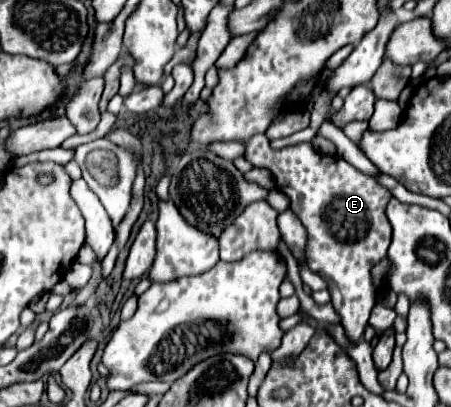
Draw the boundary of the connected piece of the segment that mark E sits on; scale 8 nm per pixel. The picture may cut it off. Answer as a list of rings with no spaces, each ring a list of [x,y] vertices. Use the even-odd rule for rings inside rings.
[[[254,135],[246,143],[244,159],[268,169],[274,175],[276,187],[290,197],[290,209],[308,231],[308,267],[326,279],[332,305],[342,317],[346,335],[352,341],[360,341],[376,305],[372,267],[386,257],[392,237],[392,227],[384,215],[390,191],[342,157],[316,151],[312,143],[272,149],[266,135]]]

